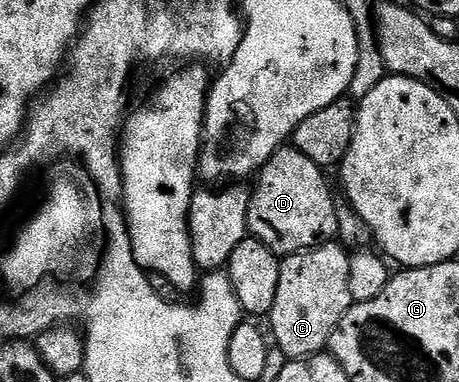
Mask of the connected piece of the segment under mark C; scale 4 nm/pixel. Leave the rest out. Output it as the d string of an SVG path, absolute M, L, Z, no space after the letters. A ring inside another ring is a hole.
M324 243L317 249L307 249L303 253L292 253L290 257L280 260L280 278L277 279L277 299L273 299L273 307L269 314L273 345L280 349L287 357L306 359L322 354L331 344L331 336L341 323L345 311L352 307L349 295L349 263L351 262L348 250L338 243Z

